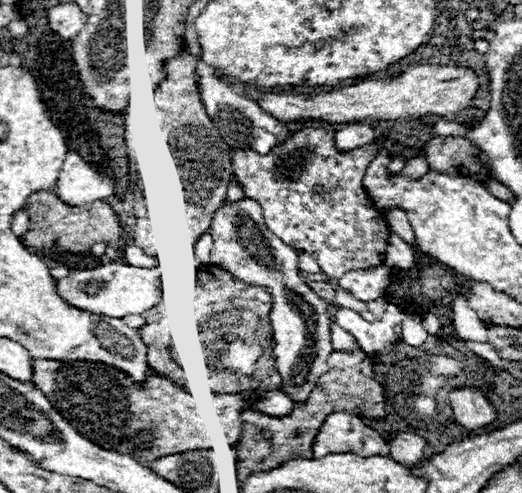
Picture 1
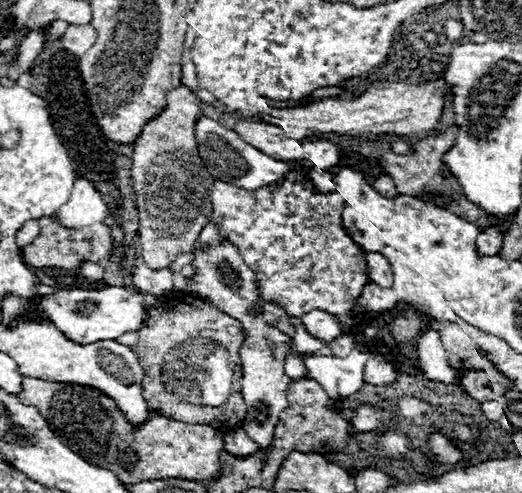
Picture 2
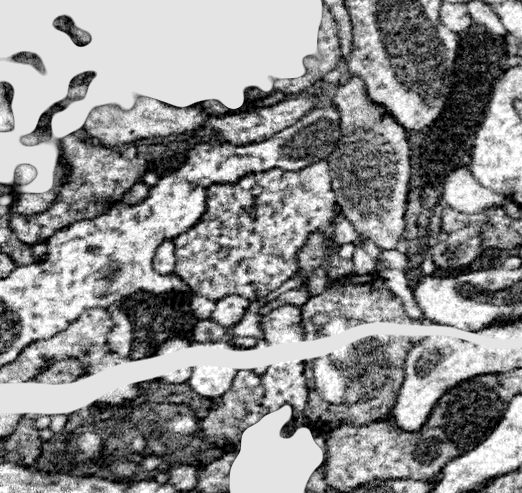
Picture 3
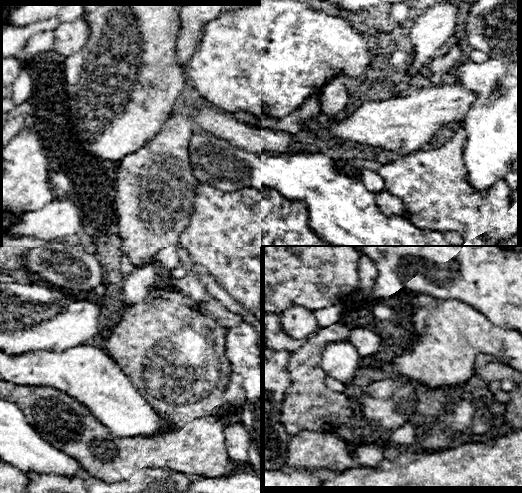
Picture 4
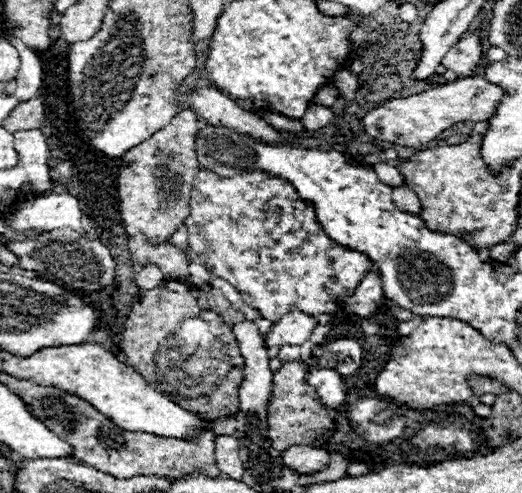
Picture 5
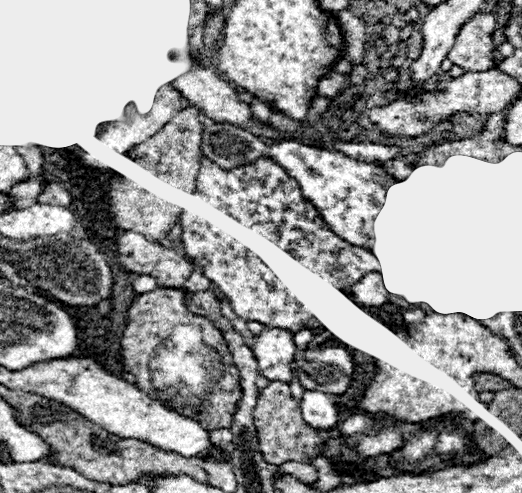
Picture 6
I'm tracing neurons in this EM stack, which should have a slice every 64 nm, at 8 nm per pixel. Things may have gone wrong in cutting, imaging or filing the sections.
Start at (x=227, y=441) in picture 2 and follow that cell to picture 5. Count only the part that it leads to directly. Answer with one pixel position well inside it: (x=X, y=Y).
(x=227, y=447)

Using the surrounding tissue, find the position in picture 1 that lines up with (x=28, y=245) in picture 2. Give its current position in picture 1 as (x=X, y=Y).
(x=22, y=230)

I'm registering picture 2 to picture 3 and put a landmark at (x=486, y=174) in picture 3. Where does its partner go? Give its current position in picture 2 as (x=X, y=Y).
(x=54, y=195)

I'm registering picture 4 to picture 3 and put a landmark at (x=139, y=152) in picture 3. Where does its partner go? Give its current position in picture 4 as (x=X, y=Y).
(x=379, y=160)

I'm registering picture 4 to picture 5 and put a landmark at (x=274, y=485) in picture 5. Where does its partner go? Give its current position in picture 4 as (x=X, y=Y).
(x=286, y=471)

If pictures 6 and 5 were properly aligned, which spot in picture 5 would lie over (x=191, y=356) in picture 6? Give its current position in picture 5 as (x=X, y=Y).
(x=196, y=349)

